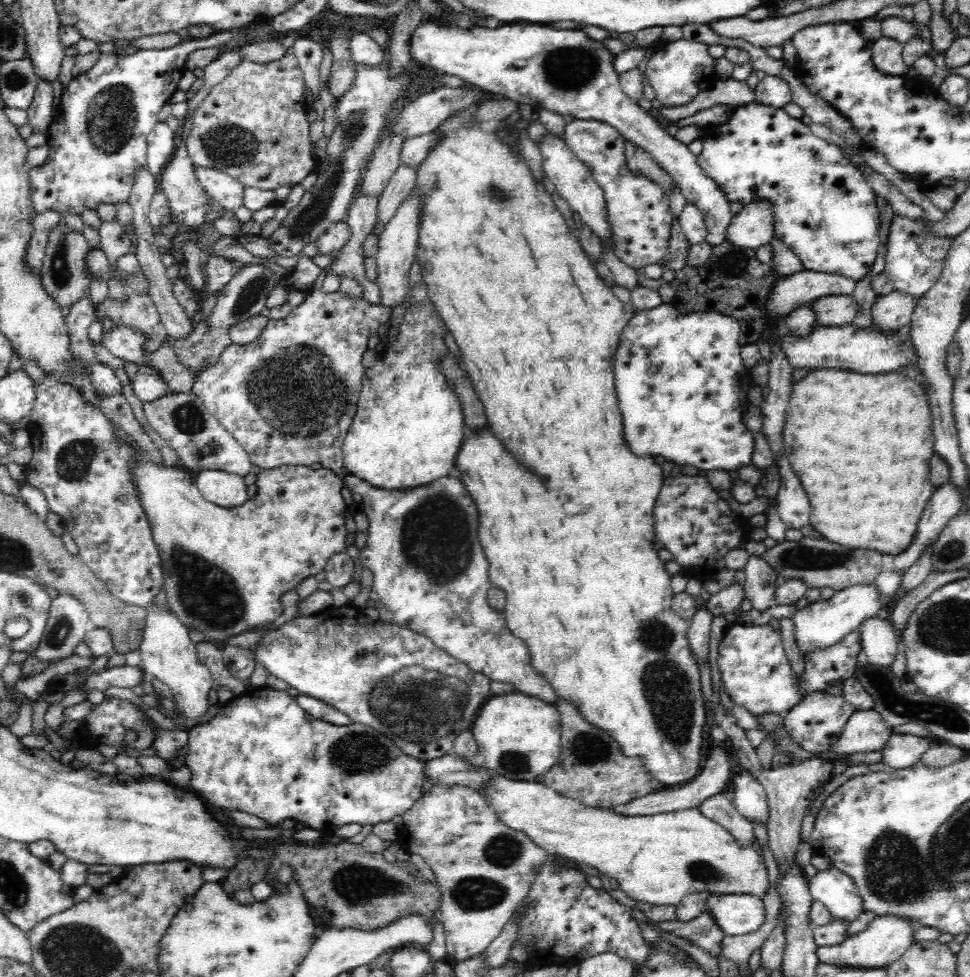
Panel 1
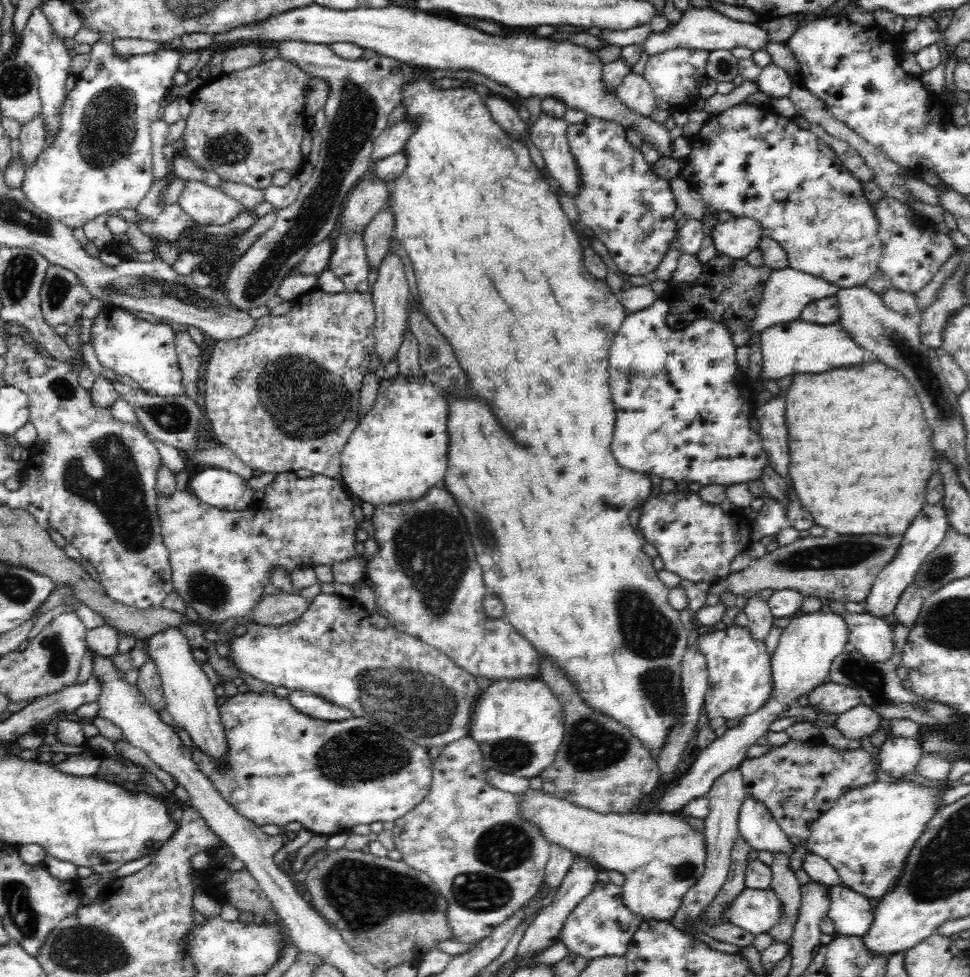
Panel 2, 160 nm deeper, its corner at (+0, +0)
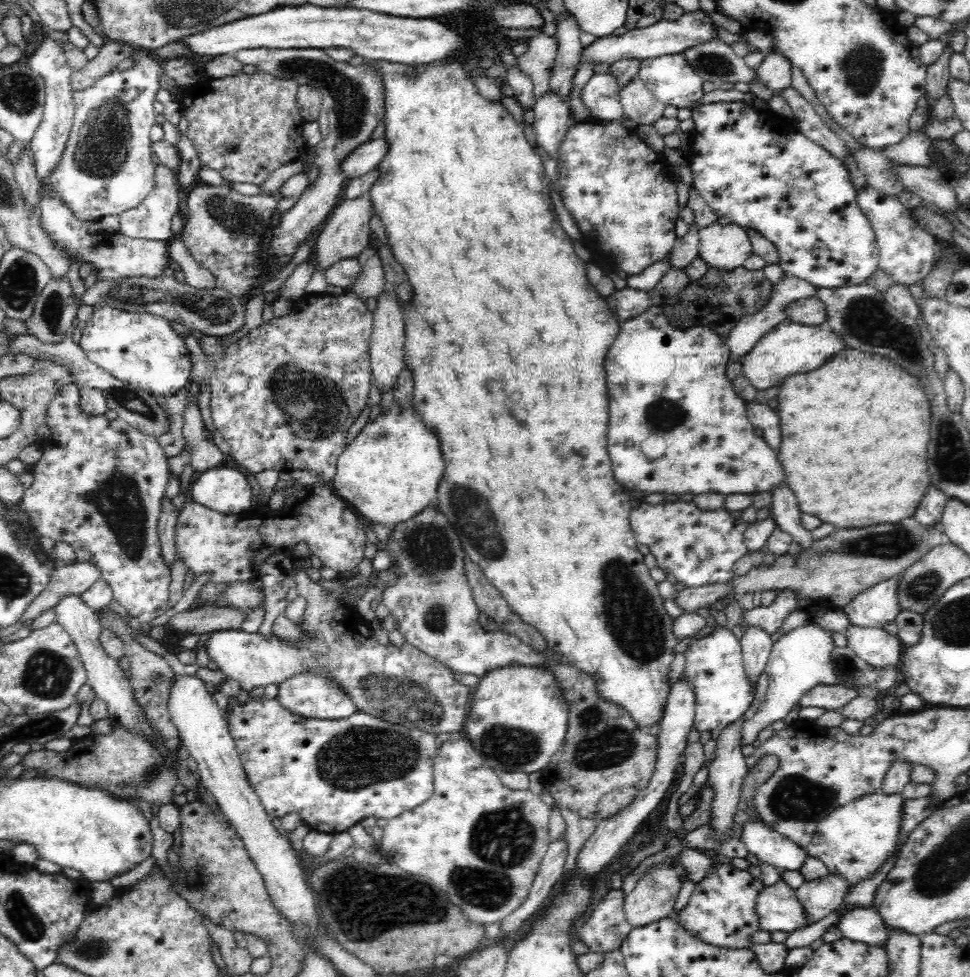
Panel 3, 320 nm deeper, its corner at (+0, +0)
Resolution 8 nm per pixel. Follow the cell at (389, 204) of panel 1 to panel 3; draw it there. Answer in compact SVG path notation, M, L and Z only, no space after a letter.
M370 244L357 256L360 265L360 275L352 286L342 292L342 294L356 295L362 301L377 298L385 291L385 273L380 264L380 257Z

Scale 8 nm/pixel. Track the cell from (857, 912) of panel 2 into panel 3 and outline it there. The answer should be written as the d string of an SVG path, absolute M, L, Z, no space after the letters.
M869 907L850 909L841 916L837 927L847 939L863 942L872 946L886 946L889 931L883 918Z

